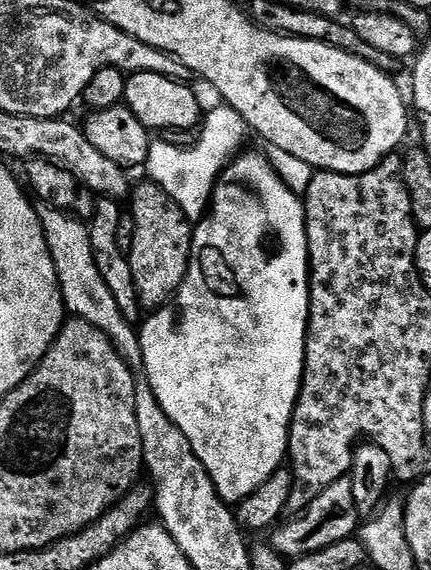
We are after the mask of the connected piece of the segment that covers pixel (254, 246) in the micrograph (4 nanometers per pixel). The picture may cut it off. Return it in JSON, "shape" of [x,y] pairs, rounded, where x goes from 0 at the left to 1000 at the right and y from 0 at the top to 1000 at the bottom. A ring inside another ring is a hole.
{"shape":[[[608,265],[573,267],[548,272],[536,286],[508,305],[499,318],[499,339],[490,344],[490,356],[469,386],[450,395],[443,411],[443,451],[429,488],[420,495],[413,512],[401,521],[399,537],[381,537],[353,546],[341,563],[329,563],[320,577],[332,623],[329,651],[341,653],[336,670],[355,684],[374,719],[429,761],[448,796],[476,818],[503,867],[515,877],[538,888],[552,884],[578,867],[606,853],[645,821],[659,819],[666,807],[666,770],[675,753],[675,735],[684,707],[694,696],[694,679],[703,668],[703,637],[708,635],[708,607],[712,605],[712,560],[722,549],[722,493],[717,489],[717,465],[712,460],[712,405],[703,381],[701,349],[671,326],[661,326],[657,314],[638,304]]]}

